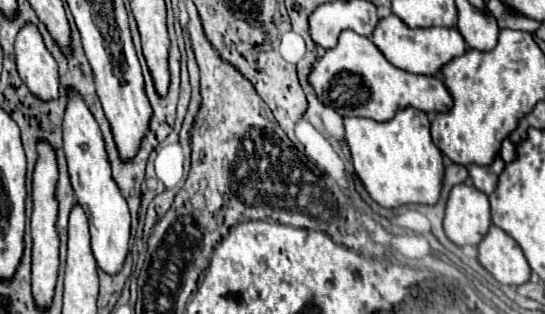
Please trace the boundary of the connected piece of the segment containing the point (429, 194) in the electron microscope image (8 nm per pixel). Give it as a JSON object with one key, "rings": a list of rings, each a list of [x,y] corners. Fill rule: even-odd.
{"rings":[[[416,108],[400,110],[388,122],[370,118],[344,118],[346,142],[352,154],[354,170],[364,188],[384,208],[404,204],[436,204],[444,180],[444,158],[430,136],[430,118]]]}

